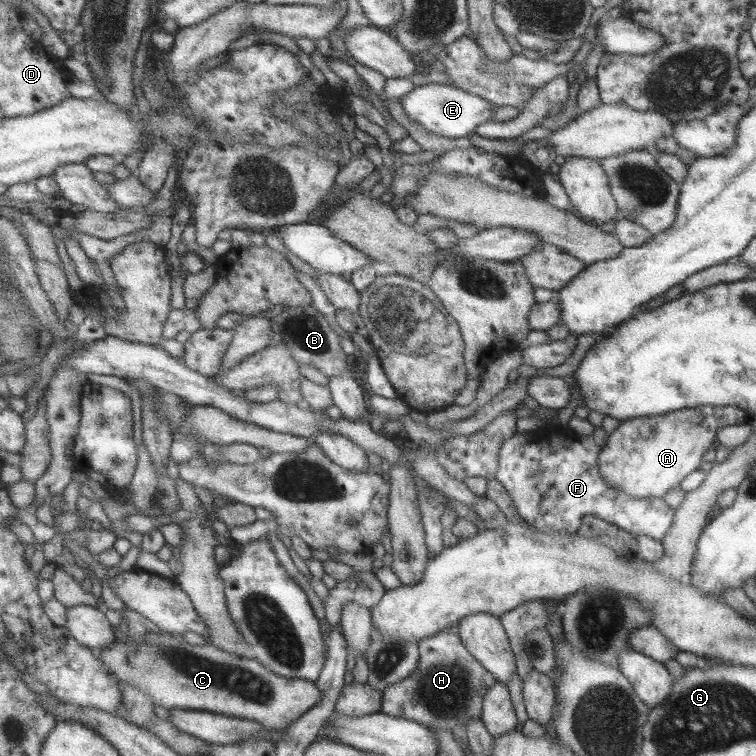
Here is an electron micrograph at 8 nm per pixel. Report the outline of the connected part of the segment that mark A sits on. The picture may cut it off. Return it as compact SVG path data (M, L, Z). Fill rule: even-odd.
M714 405L624 420L608 436L606 446L598 456L600 476L632 498L665 497L701 466L706 450L717 446L715 436L721 426L742 424L748 420L747 412L737 406Z

